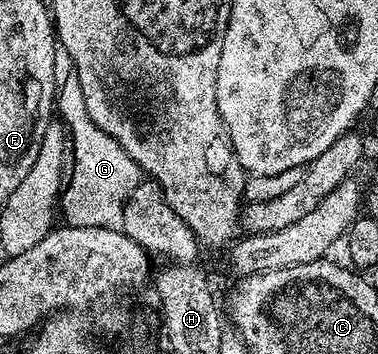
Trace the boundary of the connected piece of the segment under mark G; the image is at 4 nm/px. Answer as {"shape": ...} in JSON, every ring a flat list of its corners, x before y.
{"shape":[[69,69,63,82,61,79,56,96,56,108,68,131,68,145,75,151,72,180,65,184,60,197,60,216,69,226,96,226,104,230,119,230,124,222,124,206,128,194,140,186,144,173,138,163,130,157,104,130,92,122,84,92,80,87,77,69]]}

